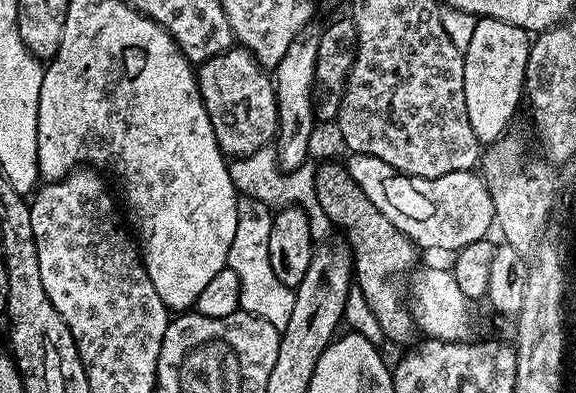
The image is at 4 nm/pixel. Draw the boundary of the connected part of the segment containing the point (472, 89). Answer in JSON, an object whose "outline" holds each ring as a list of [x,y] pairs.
{"outline":[[[489,16],[477,19],[470,46],[463,50],[464,89],[466,114],[470,114],[470,126],[474,126],[474,134],[481,145],[493,143],[509,131],[508,123],[525,95],[524,75],[529,47],[530,36],[524,29]]]}

